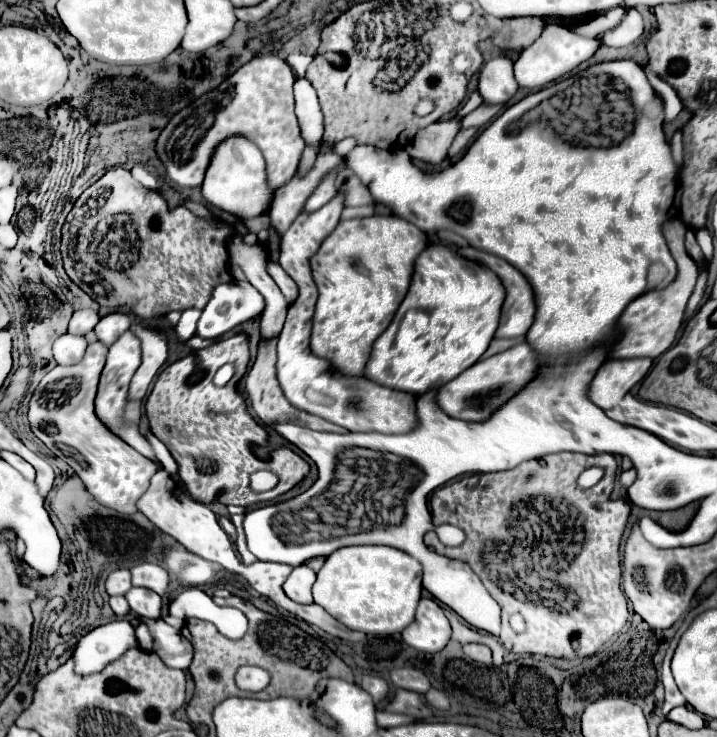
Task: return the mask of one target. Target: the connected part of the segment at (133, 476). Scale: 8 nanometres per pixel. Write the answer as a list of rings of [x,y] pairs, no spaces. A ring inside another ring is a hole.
[[[92,340],[88,344],[84,358],[78,364],[74,364],[74,376],[78,376],[78,382],[80,382],[76,396],[72,396],[64,406],[52,408],[52,410],[38,404],[38,398],[32,396],[30,408],[28,408],[28,422],[34,436],[42,440],[52,452],[54,452],[54,442],[58,442],[58,444],[76,448],[84,456],[84,460],[88,460],[86,468],[82,466],[72,466],[72,468],[76,470],[80,480],[86,484],[88,492],[102,506],[112,508],[120,514],[134,514],[138,510],[136,502],[150,486],[150,478],[158,470],[158,464],[144,458],[140,452],[128,446],[122,438],[118,438],[94,412],[94,398],[96,398],[98,380],[104,368],[107,352],[108,348],[102,342]],[[110,434],[112,434],[112,440],[110,440]]]

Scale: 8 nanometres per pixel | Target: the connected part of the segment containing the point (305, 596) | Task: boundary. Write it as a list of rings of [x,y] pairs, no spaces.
[[[296,566],[288,580],[284,582],[284,592],[290,600],[298,604],[312,604],[312,584],[316,580],[316,574],[306,566]]]

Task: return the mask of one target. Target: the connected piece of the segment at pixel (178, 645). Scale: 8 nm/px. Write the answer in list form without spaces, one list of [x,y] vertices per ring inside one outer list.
[[[140,618],[140,622],[144,622],[154,638],[154,652],[158,656],[162,656],[162,662],[170,668],[178,668],[178,670],[186,670],[190,666],[192,660],[192,644],[180,634],[180,630],[168,626],[162,618],[158,620],[146,620]]]

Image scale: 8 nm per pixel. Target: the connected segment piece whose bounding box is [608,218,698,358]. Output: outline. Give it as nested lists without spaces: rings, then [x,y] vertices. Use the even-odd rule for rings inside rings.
[[[672,218],[664,224],[662,232],[666,238],[666,244],[670,248],[672,258],[678,262],[678,278],[664,290],[654,290],[654,292],[646,292],[642,296],[638,296],[634,302],[628,304],[626,312],[620,316],[620,326],[624,330],[622,340],[612,348],[612,352],[608,354],[608,358],[636,358],[636,356],[650,356],[650,358],[658,358],[662,352],[666,352],[674,338],[676,332],[682,324],[682,316],[684,316],[684,308],[686,302],[694,290],[696,284],[696,266],[694,260],[688,256],[686,248],[684,248],[684,234],[686,234],[688,226],[680,220],[680,218]]]

